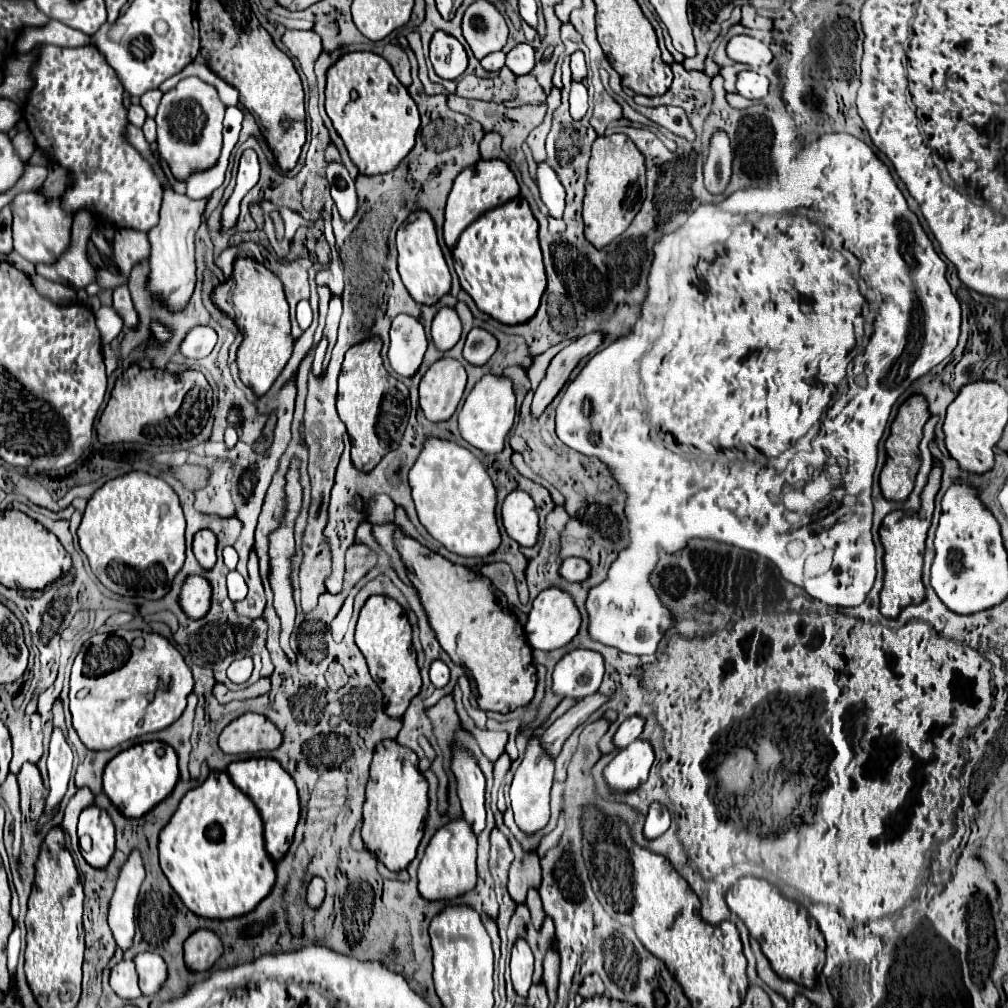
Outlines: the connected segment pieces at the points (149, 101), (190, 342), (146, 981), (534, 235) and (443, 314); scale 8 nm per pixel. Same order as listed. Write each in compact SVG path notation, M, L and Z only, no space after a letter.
M154 89L154 91L148 91L148 93L144 93L142 95L142 99L140 99L140 105L146 109L146 113L148 113L148 117L156 117L156 109L158 109L158 105L160 105L160 101L162 101L162 91L160 89Z
M198 325L198 327L192 327L186 335L186 339L180 343L180 353L184 357L190 357L190 359L200 359L200 357L206 357L212 347L216 345L216 331L208 325Z
M138 953L134 957L134 965L140 979L142 995L154 995L160 985L166 981L166 963L156 953Z
M516 197L496 209L486 211L468 229L464 229L454 247L454 269L460 277L462 289L474 299L482 313L494 317L504 325L518 325L530 321L538 311L540 299L546 291L546 275L538 243L538 221L530 211L528 201L524 197Z
M442 307L434 321L432 321L432 341L438 351L452 349L462 335L462 323L458 319L458 313L450 307Z

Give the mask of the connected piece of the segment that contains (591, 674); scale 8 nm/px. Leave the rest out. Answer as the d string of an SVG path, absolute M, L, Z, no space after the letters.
M574 649L556 663L552 673L552 693L562 699L580 701L598 691L602 675L602 655L588 649Z

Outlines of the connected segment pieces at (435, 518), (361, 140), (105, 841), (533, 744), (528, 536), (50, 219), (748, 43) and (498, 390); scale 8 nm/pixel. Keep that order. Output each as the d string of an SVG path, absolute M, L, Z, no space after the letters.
M428 437L408 473L416 513L426 531L448 551L464 557L486 557L500 545L494 507L496 489L484 465L462 445Z
M368 51L348 53L330 67L326 113L362 175L394 171L412 151L420 127L418 105L412 101L408 89L398 81L386 59Z
M96 805L84 809L78 821L78 835L88 835L92 839L92 849L82 853L88 865L104 869L114 853L114 823L110 815Z
M530 737L524 759L514 773L514 781L510 787L512 811L518 827L524 833L534 833L548 823L550 817L550 787L554 779L554 757L540 745L540 737Z
M512 491L502 503L502 523L506 533L520 545L532 547L538 537L538 515L534 501L524 491Z
M36 191L20 193L12 201L12 213L14 213L14 223L12 223L14 251L24 259L32 263L54 263L68 247L72 215L60 209L58 199L52 203L46 203L40 195L36 195Z
M734 35L728 39L726 43L726 53L732 61L738 63L748 63L750 67L760 67L760 65L768 65L772 61L772 53L770 49L748 35Z
M484 375L472 389L472 393L466 397L462 411L458 413L458 429L464 441L468 441L472 447L480 449L482 453L494 455L504 449L504 439L512 427L514 413L516 413L516 397L512 389L512 381L496 377L496 375Z

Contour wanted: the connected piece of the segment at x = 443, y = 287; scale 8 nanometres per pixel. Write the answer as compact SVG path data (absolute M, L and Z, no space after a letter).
M426 211L412 213L398 229L396 233L396 245L398 245L398 271L402 277L402 283L406 285L410 297L420 305L434 305L450 293L450 271L444 261L442 249L438 245L434 221Z

